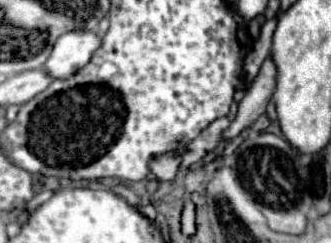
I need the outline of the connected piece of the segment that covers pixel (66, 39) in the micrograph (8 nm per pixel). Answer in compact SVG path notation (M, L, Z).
M83 30L63 34L53 46L51 56L43 64L43 72L55 80L69 78L89 62L93 50L97 50L99 44L101 38L95 32Z

